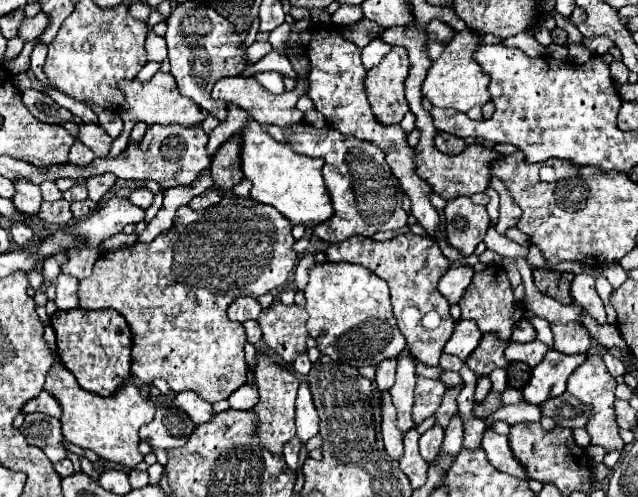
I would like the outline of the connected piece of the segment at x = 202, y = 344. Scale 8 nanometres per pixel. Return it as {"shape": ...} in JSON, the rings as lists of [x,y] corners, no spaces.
{"shape":[[[224,195],[220,203],[204,209],[204,211],[192,211],[188,207],[180,207],[174,219],[172,229],[168,229],[166,233],[160,233],[154,241],[150,243],[134,243],[130,247],[122,247],[116,251],[104,251],[100,255],[100,259],[94,263],[94,271],[90,277],[82,279],[78,285],[78,299],[80,299],[80,307],[90,311],[90,309],[116,309],[130,325],[132,329],[132,341],[134,341],[134,367],[132,367],[132,375],[138,377],[138,381],[142,383],[152,383],[156,377],[162,377],[168,381],[170,389],[174,393],[178,391],[194,391],[196,395],[200,395],[204,401],[214,403],[220,399],[228,399],[228,395],[232,395],[232,391],[236,391],[240,385],[244,385],[244,345],[246,345],[246,331],[242,323],[231,321],[227,317],[228,305],[238,299],[238,297],[260,297],[276,287],[282,287],[288,281],[290,271],[296,267],[298,263],[298,253],[294,251],[294,237],[292,237],[292,223],[280,215],[274,207],[268,205],[260,205],[254,199],[238,199],[232,195]]]}

